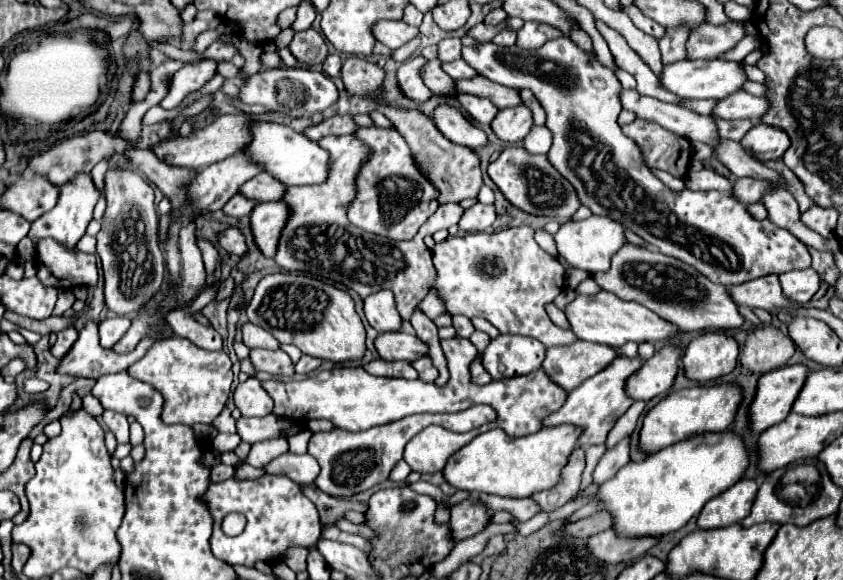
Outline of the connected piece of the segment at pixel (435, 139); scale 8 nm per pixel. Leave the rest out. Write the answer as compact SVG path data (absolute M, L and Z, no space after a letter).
M380 103L378 111L384 113L394 123L394 129L408 141L416 167L420 169L420 173L424 173L424 177L428 177L428 181L440 193L438 195L440 205L450 203L450 201L460 203L462 199L478 197L478 191L484 185L484 181L482 181L482 173L480 173L480 157L472 149L460 147L460 145L448 141L438 131L434 121L428 115L424 115L420 109L402 109L402 107L392 107L392 105Z

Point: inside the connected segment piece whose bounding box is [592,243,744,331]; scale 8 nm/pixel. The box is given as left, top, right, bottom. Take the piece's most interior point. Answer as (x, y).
(672, 289)

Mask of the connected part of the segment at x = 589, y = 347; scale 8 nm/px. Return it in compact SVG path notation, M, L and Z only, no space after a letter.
M576 341L566 347L548 347L542 369L556 385L566 391L576 389L588 377L600 373L616 357L608 345L592 345L590 341Z

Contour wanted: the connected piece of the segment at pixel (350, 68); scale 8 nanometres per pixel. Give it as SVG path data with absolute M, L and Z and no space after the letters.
M348 57L342 65L342 81L350 95L364 95L374 99L376 95L382 93L384 69L380 69L372 61Z

